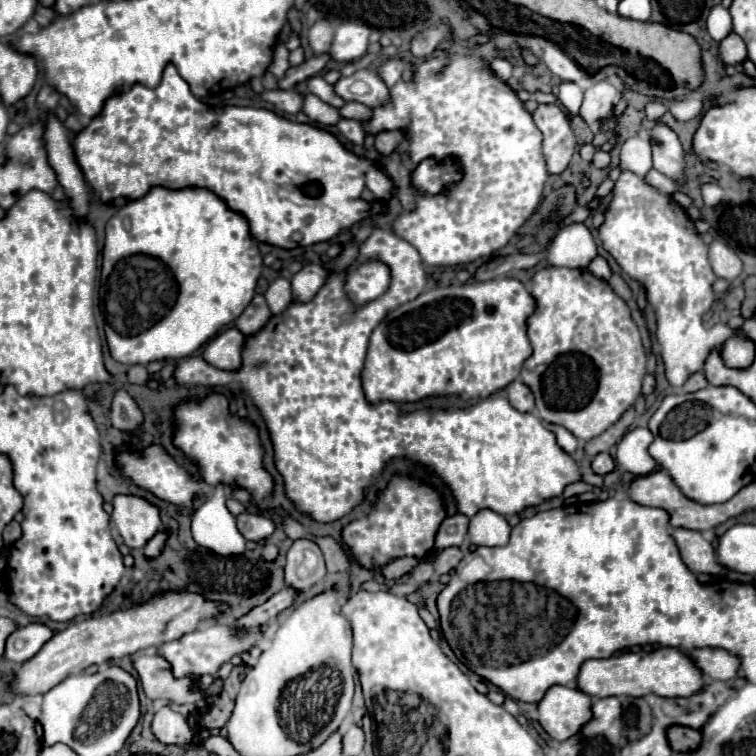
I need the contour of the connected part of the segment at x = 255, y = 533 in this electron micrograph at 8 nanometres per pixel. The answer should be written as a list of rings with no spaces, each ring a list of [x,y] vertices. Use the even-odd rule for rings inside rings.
[[[252,512],[238,514],[236,524],[238,524],[240,534],[246,540],[254,540],[254,542],[268,538],[274,532],[274,528],[276,528],[276,524],[270,518],[260,516],[260,514],[252,514]]]

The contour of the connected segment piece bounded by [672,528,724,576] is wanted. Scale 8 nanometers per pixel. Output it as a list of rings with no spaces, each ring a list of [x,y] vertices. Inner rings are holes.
[[[676,528],[672,532],[684,564],[690,568],[694,574],[722,574],[724,568],[716,562],[716,552],[708,540],[702,538],[700,532],[686,530],[686,528]]]

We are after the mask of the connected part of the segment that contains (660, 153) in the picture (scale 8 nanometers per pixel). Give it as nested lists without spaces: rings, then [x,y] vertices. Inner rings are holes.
[[[654,122],[654,126],[648,132],[648,140],[652,144],[652,156],[654,156],[654,168],[662,174],[666,174],[672,180],[684,182],[684,150],[678,140],[678,134],[662,124]]]

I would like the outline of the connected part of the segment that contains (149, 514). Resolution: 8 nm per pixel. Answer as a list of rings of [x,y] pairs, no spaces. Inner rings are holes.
[[[118,494],[114,498],[112,524],[118,528],[128,548],[144,548],[160,530],[160,510],[142,496]]]

